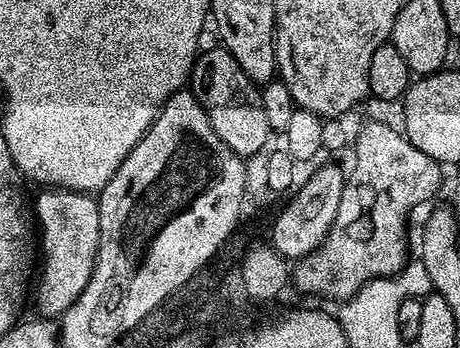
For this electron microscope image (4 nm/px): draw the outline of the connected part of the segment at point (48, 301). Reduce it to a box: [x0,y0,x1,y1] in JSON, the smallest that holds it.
[33,187,99,319]

